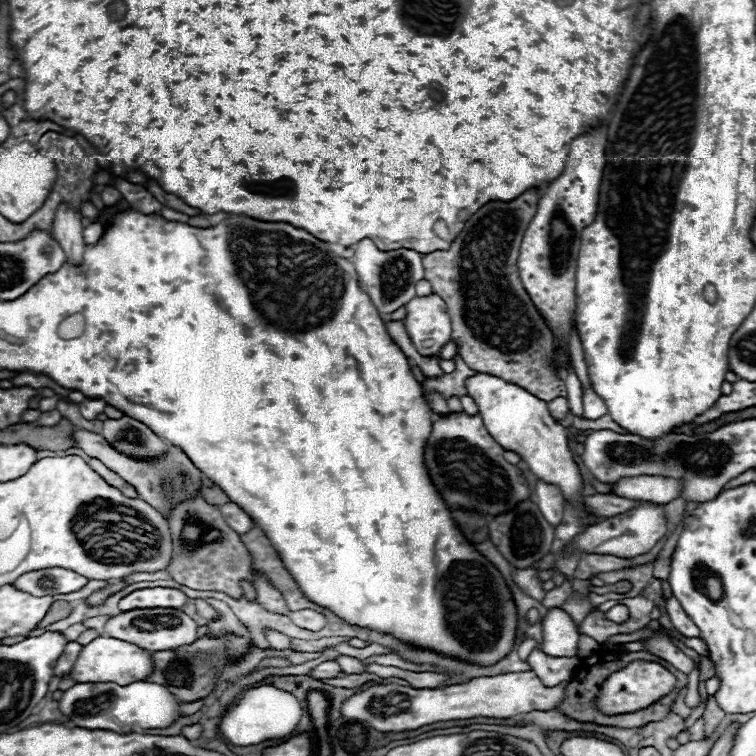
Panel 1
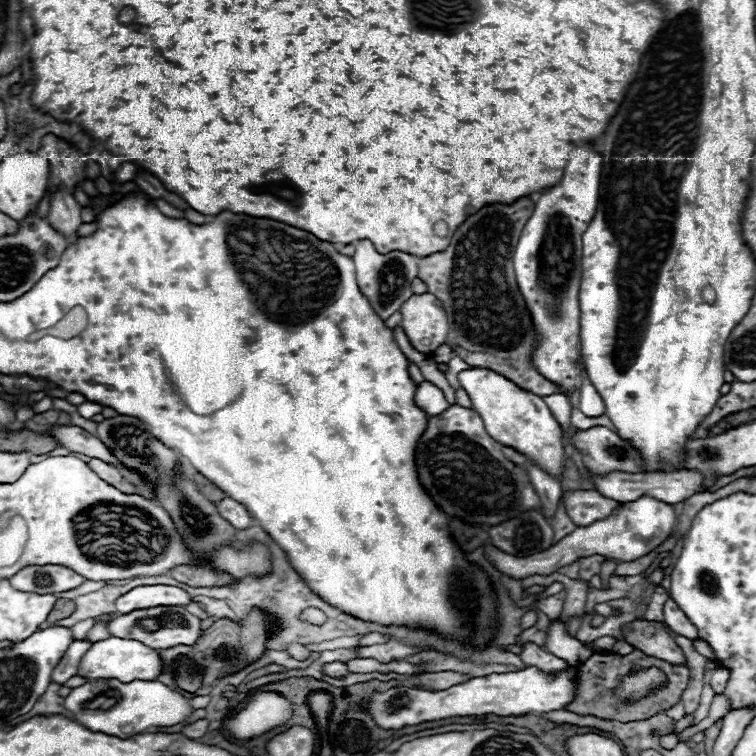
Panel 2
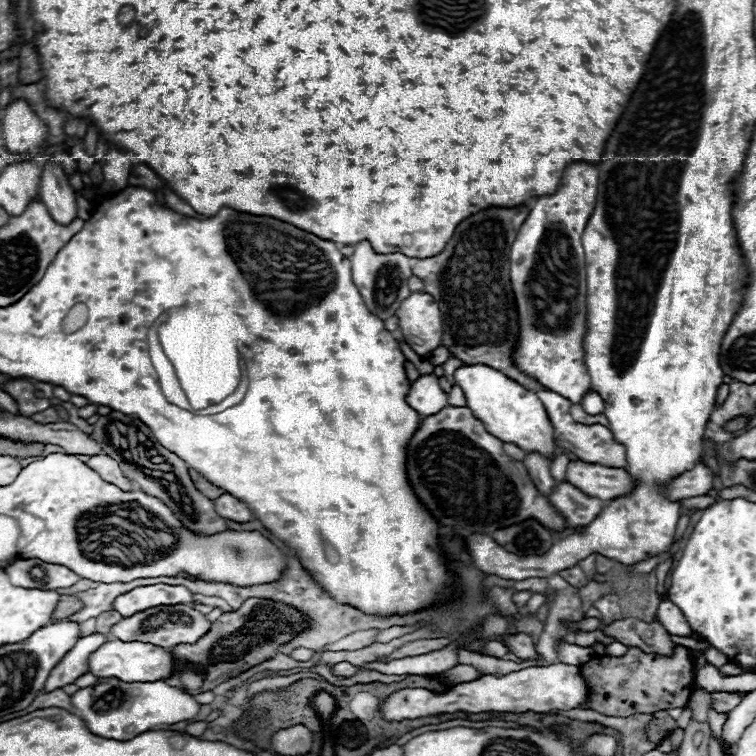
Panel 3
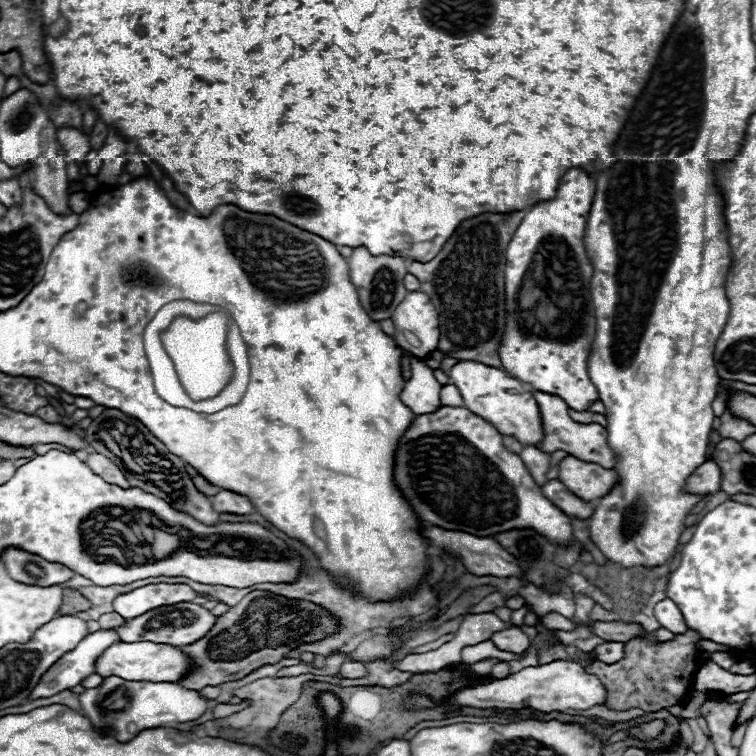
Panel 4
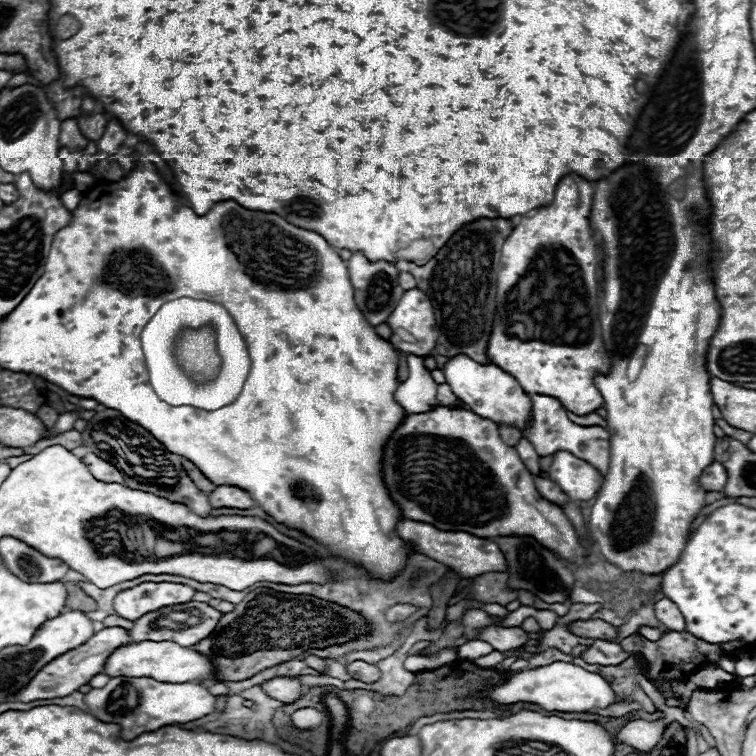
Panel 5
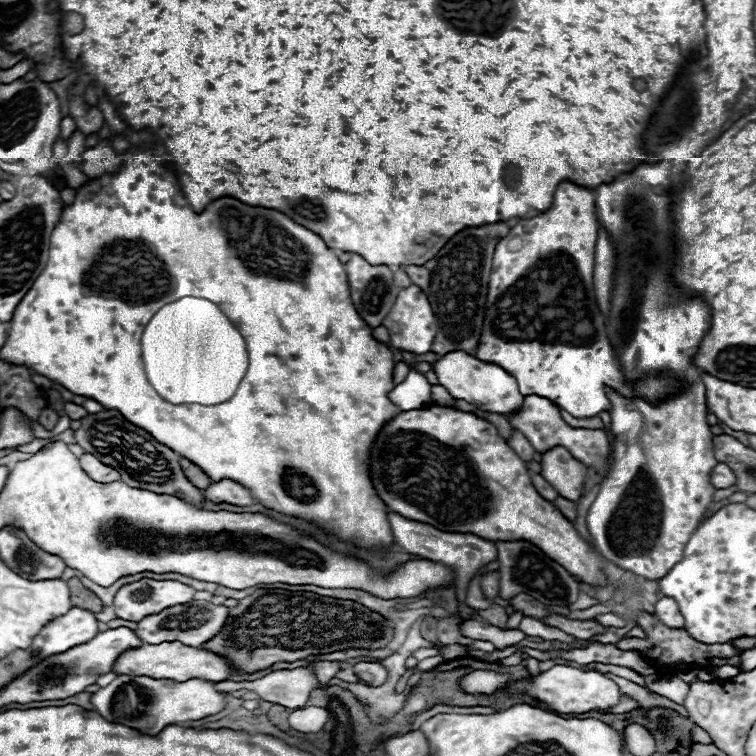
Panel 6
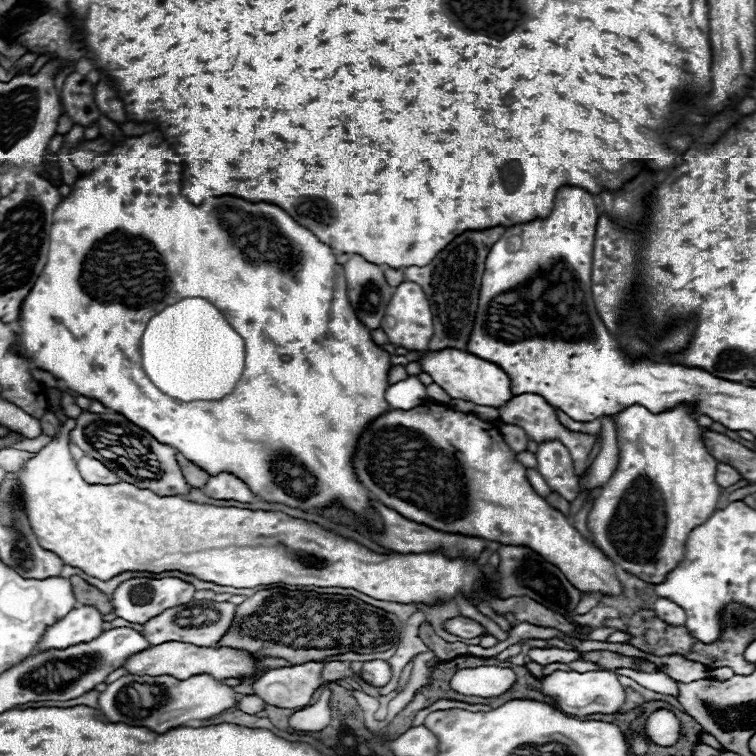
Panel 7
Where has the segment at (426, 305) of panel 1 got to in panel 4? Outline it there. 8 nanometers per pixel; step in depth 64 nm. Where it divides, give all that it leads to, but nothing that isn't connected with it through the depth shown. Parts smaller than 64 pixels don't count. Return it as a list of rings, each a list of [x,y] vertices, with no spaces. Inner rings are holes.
[[[410,292],[396,314],[392,314],[396,326],[394,340],[400,348],[412,352],[416,358],[426,358],[432,350],[438,348],[440,340],[440,322],[438,312],[432,300],[424,292]]]

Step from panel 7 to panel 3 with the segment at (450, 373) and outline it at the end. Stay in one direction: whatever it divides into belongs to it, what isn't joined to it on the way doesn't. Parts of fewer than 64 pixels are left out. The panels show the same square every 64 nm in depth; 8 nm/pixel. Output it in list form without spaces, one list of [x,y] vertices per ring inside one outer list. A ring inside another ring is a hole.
[[[462,366],[454,372],[454,382],[464,390],[468,408],[476,414],[476,418],[484,422],[486,430],[492,436],[500,438],[502,442],[512,442],[524,452],[538,452],[548,458],[552,456],[552,460],[556,458],[552,422],[546,414],[544,404],[532,390],[526,390],[498,370],[492,370],[490,366]]]

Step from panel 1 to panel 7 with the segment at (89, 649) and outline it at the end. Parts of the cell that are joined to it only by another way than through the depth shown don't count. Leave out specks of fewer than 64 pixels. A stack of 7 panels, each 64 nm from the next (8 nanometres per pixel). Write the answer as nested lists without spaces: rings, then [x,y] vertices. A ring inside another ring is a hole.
[[[164,642],[158,646],[150,646],[138,654],[132,654],[124,666],[130,674],[136,676],[174,676],[178,680],[186,680],[190,676],[198,674],[210,674],[216,680],[226,680],[226,678],[240,678],[246,674],[252,674],[258,666],[254,658],[248,652],[240,650],[228,650],[228,648],[202,648],[202,646],[188,646],[186,642]]]

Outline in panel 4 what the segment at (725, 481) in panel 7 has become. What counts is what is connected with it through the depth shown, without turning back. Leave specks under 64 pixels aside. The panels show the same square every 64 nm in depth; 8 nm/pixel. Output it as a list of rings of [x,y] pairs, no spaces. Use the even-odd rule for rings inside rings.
[[[712,460],[704,462],[688,476],[684,488],[690,494],[702,494],[702,496],[720,490],[720,468]]]

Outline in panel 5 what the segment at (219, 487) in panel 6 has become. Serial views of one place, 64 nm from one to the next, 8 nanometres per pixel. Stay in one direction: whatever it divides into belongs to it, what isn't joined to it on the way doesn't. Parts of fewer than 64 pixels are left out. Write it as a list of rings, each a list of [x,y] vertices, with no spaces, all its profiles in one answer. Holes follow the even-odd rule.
[[[218,486],[212,494],[208,494],[212,508],[240,508],[248,510],[254,506],[254,500],[248,492],[236,486]]]

